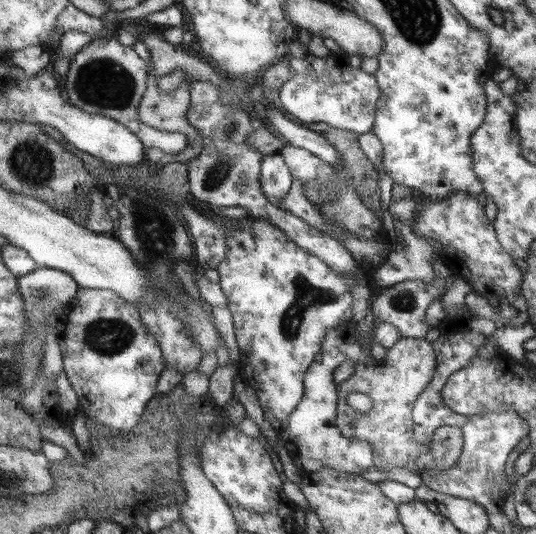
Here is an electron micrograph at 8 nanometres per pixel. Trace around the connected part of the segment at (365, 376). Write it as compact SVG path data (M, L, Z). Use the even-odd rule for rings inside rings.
M400 337L400 340L394 346L387 349L386 358L374 360L373 364L364 363L362 359L358 360L354 376L350 376L348 380L341 382L337 386L339 399L336 425L338 425L338 430L342 433L342 436L346 436L348 439L364 441L364 443L368 443L372 447L372 453L374 453L373 466L379 468L380 472L390 472L393 468L406 468L414 474L420 475L424 470L446 470L458 462L462 450L422 450L418 444L421 446L426 446L426 444L420 444L420 442L416 441L416 436L413 432L413 420L411 419L413 404L416 403L418 395L428 387L428 384L434 378L435 368L436 355L430 342L426 339ZM352 391L358 391L358 393L362 393L372 399L372 408L366 414L354 410L346 402L346 397Z

